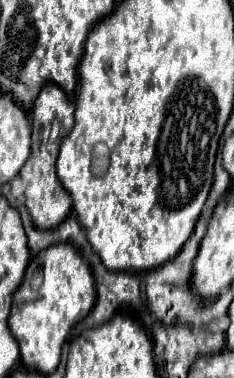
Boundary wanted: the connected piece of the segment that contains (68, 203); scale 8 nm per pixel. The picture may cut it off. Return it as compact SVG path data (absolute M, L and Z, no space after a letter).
M48 82L40 90L34 108L32 108L32 156L22 166L20 178L26 184L26 208L32 216L32 222L36 228L52 230L60 222L66 220L72 208L72 198L68 196L66 188L56 176L56 160L58 160L58 148L64 136L68 136L74 128L74 100L68 98L68 94Z

